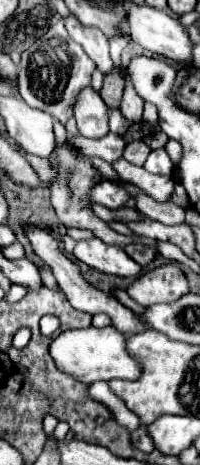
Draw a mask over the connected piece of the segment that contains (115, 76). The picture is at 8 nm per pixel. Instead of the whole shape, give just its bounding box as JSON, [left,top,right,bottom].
[103,70,123,108]

